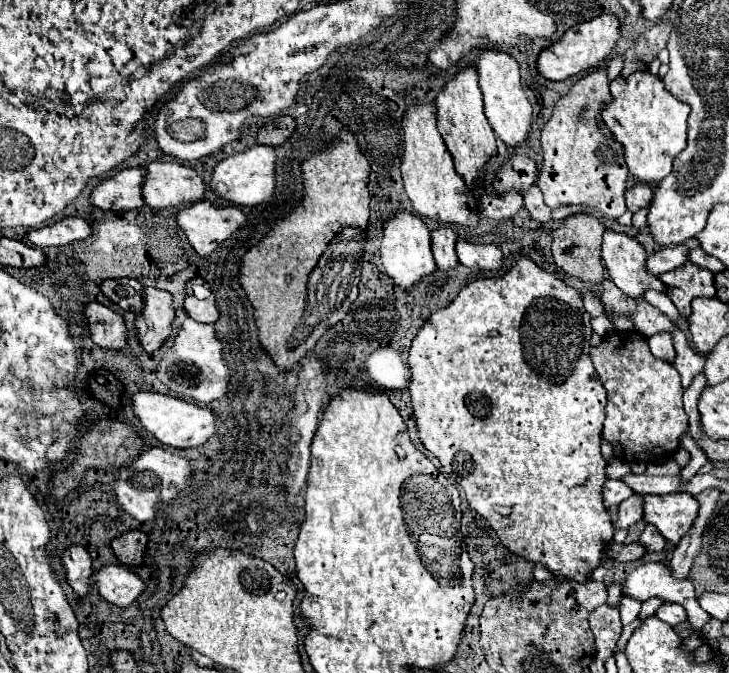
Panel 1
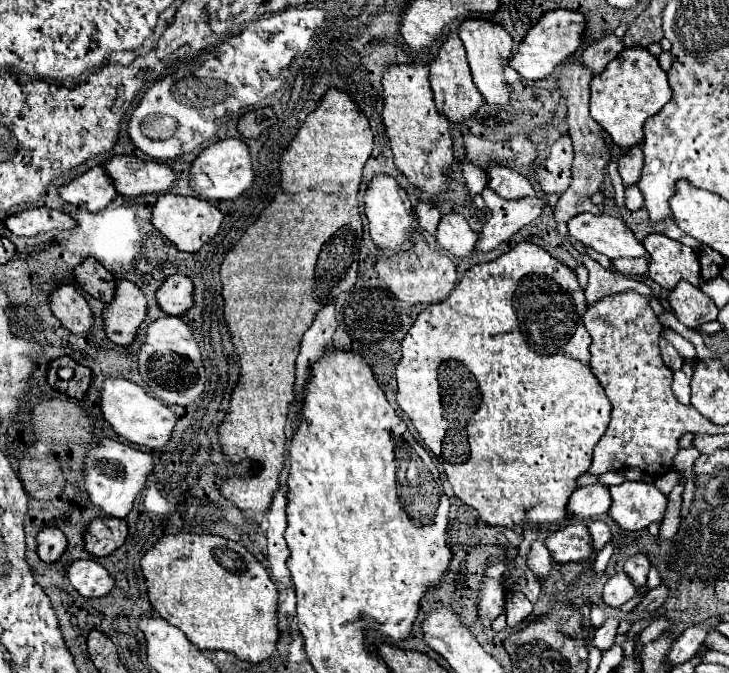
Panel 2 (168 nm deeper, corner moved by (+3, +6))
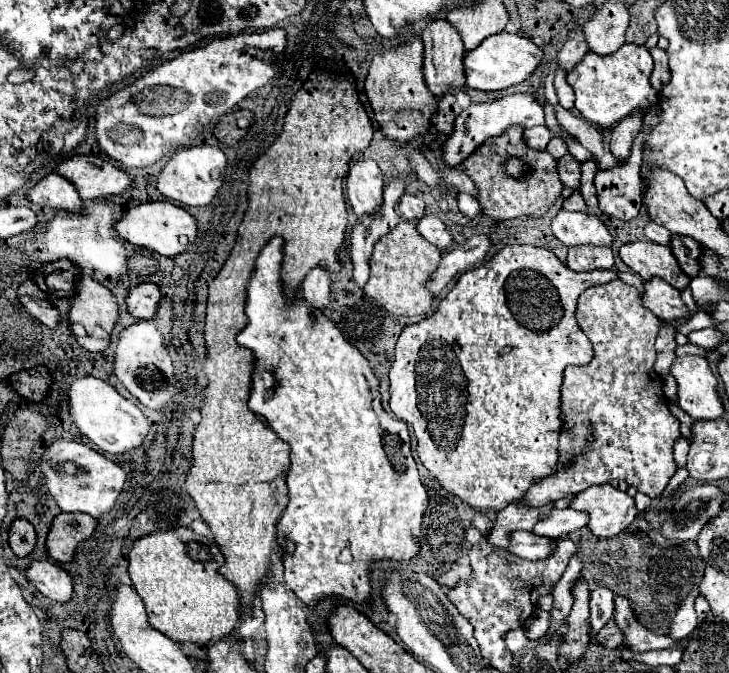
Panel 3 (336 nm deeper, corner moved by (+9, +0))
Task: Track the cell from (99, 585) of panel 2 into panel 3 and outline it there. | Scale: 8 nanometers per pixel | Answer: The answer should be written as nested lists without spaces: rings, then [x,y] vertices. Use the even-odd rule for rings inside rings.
[[[35,561],[27,569],[29,583],[53,601],[67,603],[73,597],[73,575],[55,561]]]

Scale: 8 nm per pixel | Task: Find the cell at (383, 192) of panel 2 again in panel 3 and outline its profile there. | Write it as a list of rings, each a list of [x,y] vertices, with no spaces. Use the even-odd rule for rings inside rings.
[[[355,157],[351,161],[351,169],[347,173],[347,197],[357,217],[381,211],[383,187],[383,173],[373,159]]]

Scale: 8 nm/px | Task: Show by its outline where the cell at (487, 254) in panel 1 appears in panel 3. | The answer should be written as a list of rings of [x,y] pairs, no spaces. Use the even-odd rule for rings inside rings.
[[[425,215],[425,217],[417,223],[417,231],[419,231],[429,243],[433,243],[435,247],[439,247],[439,249],[443,249],[443,251],[449,249],[449,245],[453,243],[453,237],[451,237],[447,225],[445,225],[439,217],[435,217],[435,215]]]

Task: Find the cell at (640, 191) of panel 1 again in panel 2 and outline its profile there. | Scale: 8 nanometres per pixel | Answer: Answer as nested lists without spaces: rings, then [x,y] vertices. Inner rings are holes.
[[[633,145],[625,149],[619,157],[619,175],[625,185],[633,185],[639,181],[639,173],[643,169],[643,149],[641,145]]]

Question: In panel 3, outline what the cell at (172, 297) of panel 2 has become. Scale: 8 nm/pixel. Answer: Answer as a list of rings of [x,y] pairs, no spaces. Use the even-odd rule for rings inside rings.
[[[141,283],[127,297],[129,313],[137,319],[153,319],[163,303],[163,293],[155,283]]]

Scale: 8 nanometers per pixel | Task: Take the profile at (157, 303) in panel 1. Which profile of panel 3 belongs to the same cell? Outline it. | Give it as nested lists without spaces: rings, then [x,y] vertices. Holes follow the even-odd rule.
[[[89,275],[79,277],[79,291],[71,299],[69,319],[81,323],[87,337],[77,337],[87,351],[105,351],[111,343],[111,331],[119,319],[119,305],[115,295]]]

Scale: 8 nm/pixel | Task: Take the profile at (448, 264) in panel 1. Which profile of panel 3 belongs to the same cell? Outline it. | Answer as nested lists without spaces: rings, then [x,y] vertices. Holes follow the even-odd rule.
[[[403,195],[399,199],[399,211],[401,211],[403,219],[407,219],[411,223],[417,223],[425,215],[425,203],[419,197]]]

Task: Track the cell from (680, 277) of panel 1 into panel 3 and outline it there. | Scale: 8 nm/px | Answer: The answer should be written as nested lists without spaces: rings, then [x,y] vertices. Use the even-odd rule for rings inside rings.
[[[635,241],[629,245],[623,245],[619,249],[621,259],[639,273],[645,281],[653,277],[665,279],[669,285],[683,291],[689,285],[689,277],[679,269],[677,259],[669,245],[649,243],[649,241]]]

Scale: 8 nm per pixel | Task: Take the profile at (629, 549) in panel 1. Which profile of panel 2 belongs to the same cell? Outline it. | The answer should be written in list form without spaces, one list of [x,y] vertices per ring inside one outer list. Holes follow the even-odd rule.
[[[583,521],[551,529],[545,535],[543,543],[549,549],[551,559],[557,563],[579,561],[591,555],[591,539],[587,533],[587,525]]]

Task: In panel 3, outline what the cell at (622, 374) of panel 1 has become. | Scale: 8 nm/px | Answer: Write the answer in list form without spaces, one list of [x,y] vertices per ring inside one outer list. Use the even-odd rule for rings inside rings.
[[[615,279],[605,285],[589,287],[579,295],[577,323],[593,343],[595,357],[589,365],[565,369],[565,379],[561,387],[561,407],[565,413],[565,427],[563,427],[565,431],[561,431],[559,439],[561,467],[557,469],[555,475],[531,487],[523,503],[533,507],[545,505],[549,501],[565,497],[567,493],[581,493],[593,485],[605,485],[609,483],[609,479],[623,479],[629,485],[637,487],[637,491],[647,493],[649,497],[657,497],[667,487],[667,483],[677,470],[673,446],[677,437],[680,437],[679,425],[681,425],[679,419],[669,411],[667,401],[663,399],[661,379],[653,369],[655,365],[653,343],[659,333],[659,319],[649,309],[643,307],[641,293],[635,287]],[[587,433],[593,433],[597,439],[593,447],[585,447]]]

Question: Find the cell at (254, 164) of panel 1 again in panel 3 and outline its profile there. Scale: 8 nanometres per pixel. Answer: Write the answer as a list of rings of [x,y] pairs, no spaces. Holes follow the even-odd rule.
[[[199,145],[175,153],[159,175],[157,189],[175,203],[211,203],[217,197],[227,171],[227,155],[217,145]]]

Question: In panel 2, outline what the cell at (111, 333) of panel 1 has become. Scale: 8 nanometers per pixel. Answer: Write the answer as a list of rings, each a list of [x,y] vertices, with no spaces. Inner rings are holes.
[[[69,283],[59,285],[49,295],[49,307],[51,313],[61,321],[65,329],[69,329],[75,335],[87,335],[89,327],[93,323],[91,309],[83,295]]]

